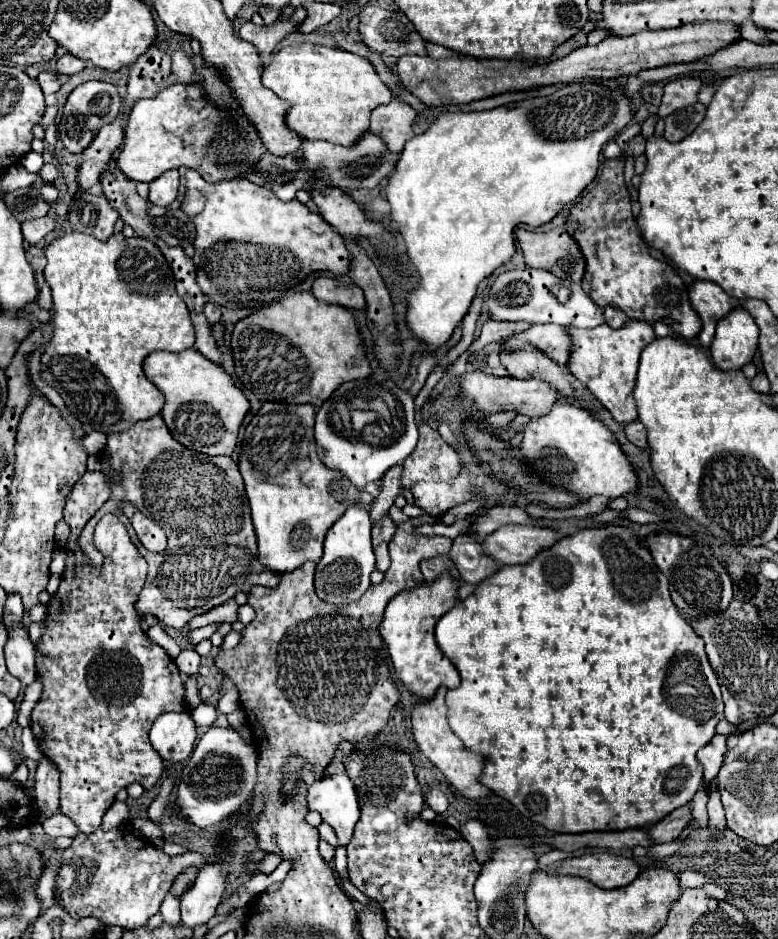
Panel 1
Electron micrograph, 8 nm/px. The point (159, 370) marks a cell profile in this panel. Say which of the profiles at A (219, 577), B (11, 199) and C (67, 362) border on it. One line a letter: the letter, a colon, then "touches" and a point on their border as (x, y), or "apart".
A: touches (184, 445)
B: apart
C: touches (150, 380)

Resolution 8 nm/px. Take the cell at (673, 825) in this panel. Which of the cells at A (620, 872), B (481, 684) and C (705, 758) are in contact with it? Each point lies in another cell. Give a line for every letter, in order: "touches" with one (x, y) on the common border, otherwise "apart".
A: apart
B: touches (666, 815)
C: apart

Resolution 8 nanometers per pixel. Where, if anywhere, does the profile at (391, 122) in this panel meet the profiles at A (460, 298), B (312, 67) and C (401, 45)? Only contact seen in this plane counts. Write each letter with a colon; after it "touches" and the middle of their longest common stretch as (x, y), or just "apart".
A: touches (406, 142)
B: touches (374, 108)
C: apart

